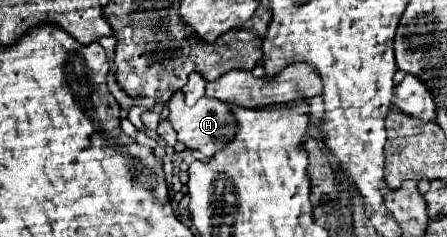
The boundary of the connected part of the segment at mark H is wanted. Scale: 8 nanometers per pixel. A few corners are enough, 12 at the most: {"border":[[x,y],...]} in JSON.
{"border":[[202,97],[168,101],[178,141],[212,157],[236,133],[228,105]]}

